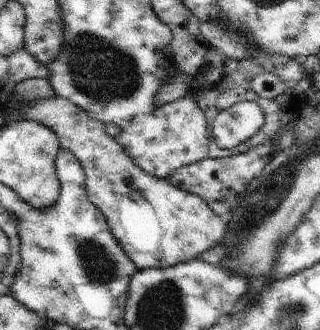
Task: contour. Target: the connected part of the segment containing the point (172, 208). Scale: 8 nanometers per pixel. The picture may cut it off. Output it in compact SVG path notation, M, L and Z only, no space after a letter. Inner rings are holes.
M61 96L39 100L21 111L26 120L39 122L52 129L58 135L62 147L69 149L81 162L86 173L89 199L105 214L112 234L139 270L166 268L176 263L188 262L202 251L219 245L226 232L227 219L217 215L198 195L184 192L173 187L165 178L144 172L133 161L130 153L126 152L126 147L116 137L107 134L102 121L89 117L84 109Z

